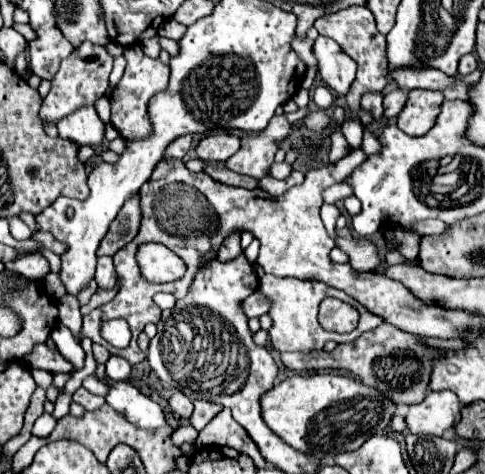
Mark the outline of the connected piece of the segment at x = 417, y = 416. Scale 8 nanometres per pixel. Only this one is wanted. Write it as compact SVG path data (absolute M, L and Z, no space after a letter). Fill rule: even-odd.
M450 390L428 392L420 404L410 406L406 416L408 430L412 434L434 434L442 436L460 418L458 396Z

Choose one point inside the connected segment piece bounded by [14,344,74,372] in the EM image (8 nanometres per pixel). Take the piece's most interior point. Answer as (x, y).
(50, 359)

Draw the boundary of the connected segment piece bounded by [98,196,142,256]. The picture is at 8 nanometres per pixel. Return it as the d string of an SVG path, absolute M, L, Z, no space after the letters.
M132 196L130 200L126 200L122 210L110 224L108 234L102 238L98 256L112 256L120 248L124 248L130 240L134 240L134 236L138 234L138 228L140 228L140 220L142 220L140 196Z

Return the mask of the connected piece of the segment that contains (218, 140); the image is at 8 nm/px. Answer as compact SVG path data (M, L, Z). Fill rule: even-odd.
M212 134L200 140L196 154L204 162L224 162L240 148L240 138L234 134Z

